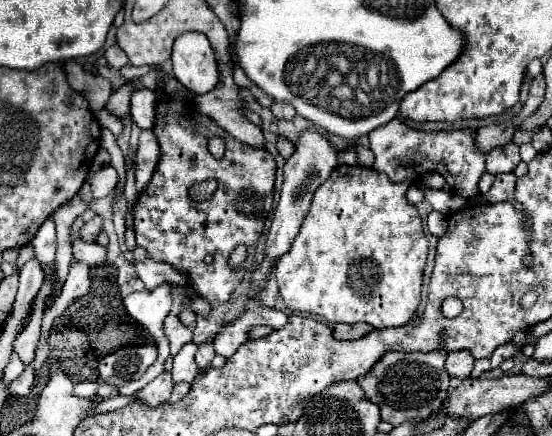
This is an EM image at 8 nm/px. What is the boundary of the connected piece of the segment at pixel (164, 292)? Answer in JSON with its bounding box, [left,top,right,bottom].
[120,285,172,395]

